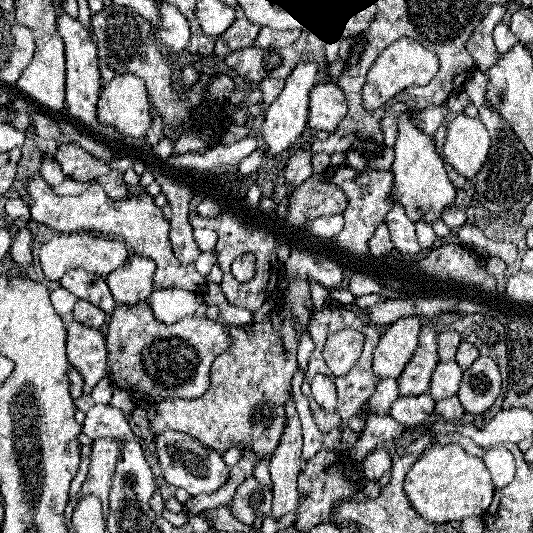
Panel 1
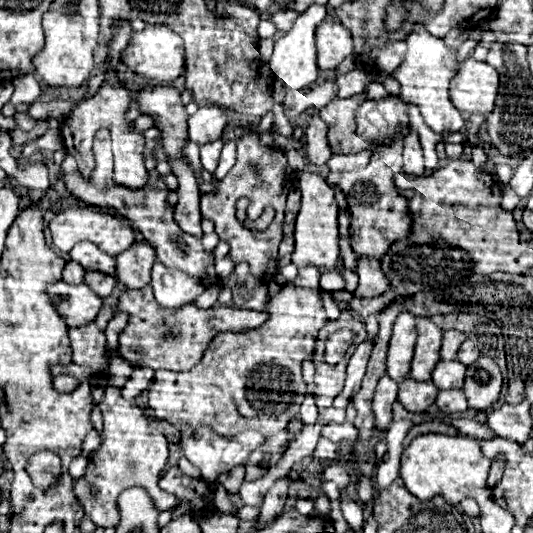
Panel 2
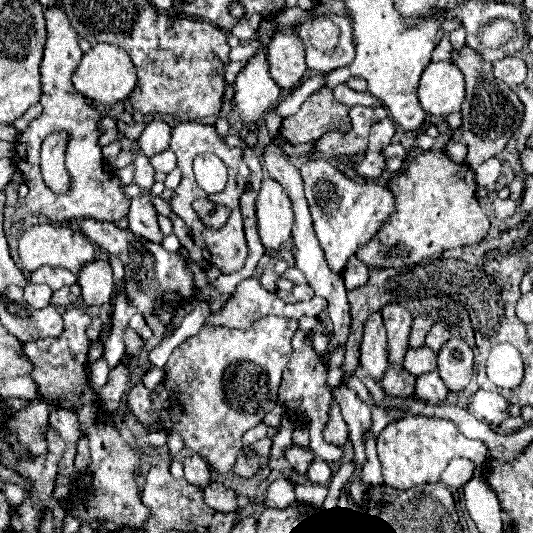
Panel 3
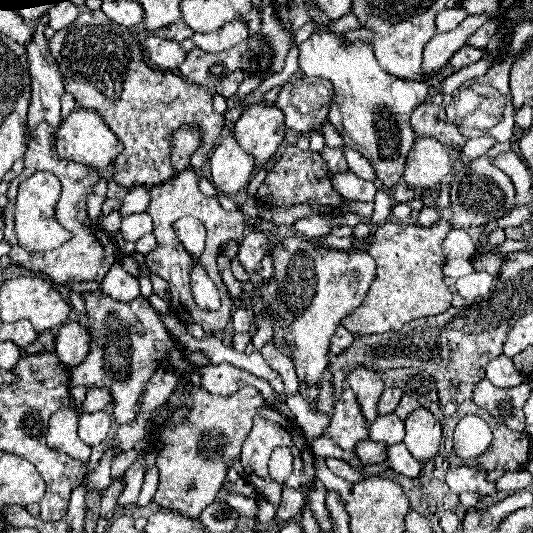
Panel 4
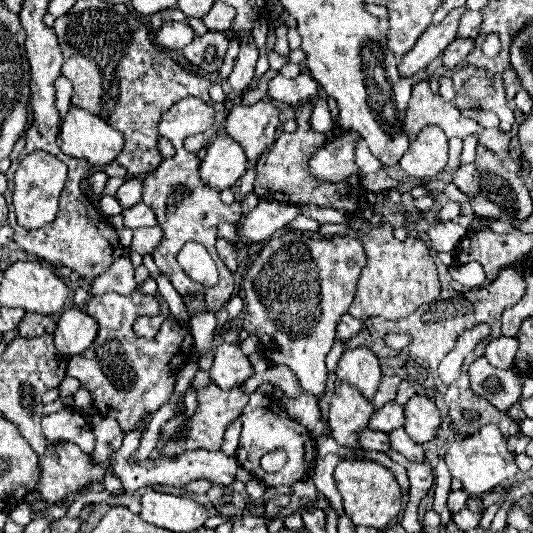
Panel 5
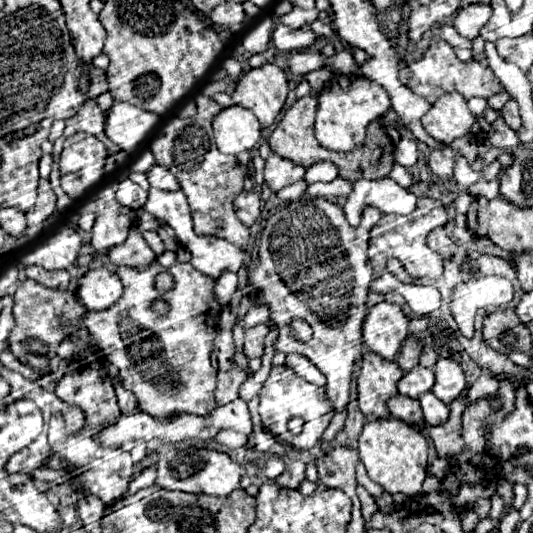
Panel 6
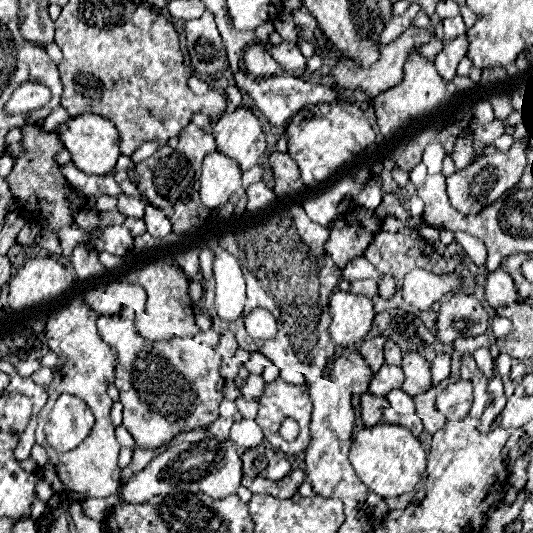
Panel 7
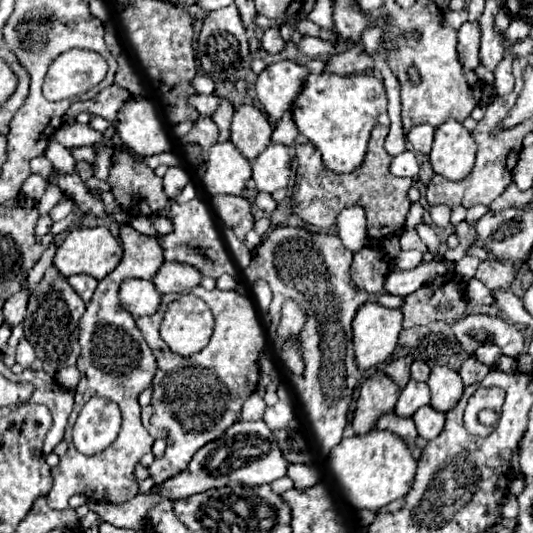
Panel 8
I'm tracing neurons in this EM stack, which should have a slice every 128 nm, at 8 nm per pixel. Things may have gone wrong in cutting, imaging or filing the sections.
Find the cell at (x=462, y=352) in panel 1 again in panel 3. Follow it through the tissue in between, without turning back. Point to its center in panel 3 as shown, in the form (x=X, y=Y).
(x=437, y=339)

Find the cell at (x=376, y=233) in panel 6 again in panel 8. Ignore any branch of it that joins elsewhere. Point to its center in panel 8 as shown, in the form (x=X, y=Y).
(x=371, y=265)

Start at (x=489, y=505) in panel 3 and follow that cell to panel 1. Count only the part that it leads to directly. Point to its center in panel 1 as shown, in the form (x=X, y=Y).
(x=445, y=485)

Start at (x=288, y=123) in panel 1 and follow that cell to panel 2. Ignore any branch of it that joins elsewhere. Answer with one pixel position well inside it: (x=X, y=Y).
(x=293, y=68)

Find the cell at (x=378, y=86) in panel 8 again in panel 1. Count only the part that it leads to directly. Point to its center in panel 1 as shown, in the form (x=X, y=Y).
(x=403, y=231)

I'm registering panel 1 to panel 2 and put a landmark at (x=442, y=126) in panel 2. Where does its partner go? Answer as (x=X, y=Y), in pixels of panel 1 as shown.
(x=433, y=193)

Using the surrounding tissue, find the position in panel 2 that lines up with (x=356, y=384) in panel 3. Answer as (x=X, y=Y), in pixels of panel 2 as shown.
(x=384, y=395)

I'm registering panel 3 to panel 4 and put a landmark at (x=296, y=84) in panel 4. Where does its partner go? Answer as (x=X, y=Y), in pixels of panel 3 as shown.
(x=314, y=19)

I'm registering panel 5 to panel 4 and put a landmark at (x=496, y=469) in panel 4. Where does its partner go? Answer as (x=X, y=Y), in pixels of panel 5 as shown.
(x=493, y=454)

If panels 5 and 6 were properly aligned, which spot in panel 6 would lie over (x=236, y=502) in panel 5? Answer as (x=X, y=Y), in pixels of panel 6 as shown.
(x=261, y=467)

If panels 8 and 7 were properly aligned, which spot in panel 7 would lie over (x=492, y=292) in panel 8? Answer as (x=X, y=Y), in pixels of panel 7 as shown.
(x=458, y=270)

